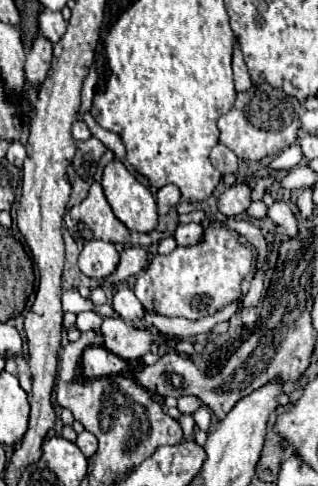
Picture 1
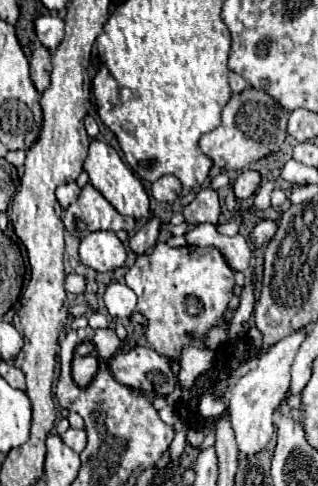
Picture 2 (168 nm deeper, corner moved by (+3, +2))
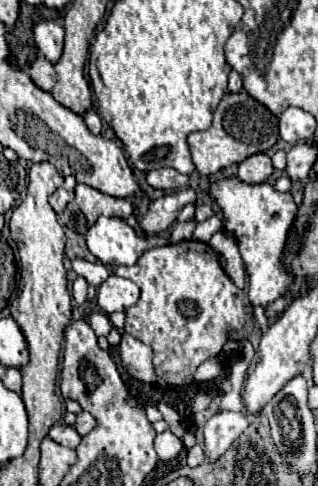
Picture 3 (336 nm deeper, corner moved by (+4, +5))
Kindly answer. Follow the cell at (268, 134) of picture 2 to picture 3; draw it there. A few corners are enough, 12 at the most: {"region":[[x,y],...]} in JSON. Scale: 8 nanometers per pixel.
{"region":[[227,93],[207,131],[187,137],[195,171],[213,175],[269,151],[277,117]]}

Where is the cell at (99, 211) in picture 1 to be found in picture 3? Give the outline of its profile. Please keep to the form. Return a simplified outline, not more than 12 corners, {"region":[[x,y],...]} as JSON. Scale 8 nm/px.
{"region":[[89,185],[75,187],[75,205],[93,225],[99,215],[127,219],[131,199]]}

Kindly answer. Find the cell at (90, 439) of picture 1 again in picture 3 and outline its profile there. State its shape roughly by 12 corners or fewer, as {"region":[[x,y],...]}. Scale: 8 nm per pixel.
{"region":[[53,425],[49,437],[75,449],[81,435],[71,425]]}

